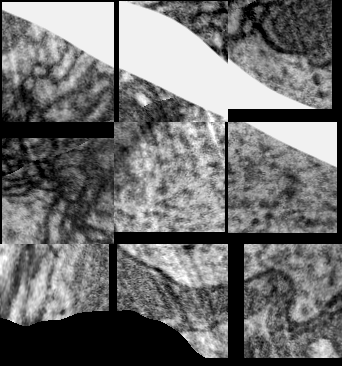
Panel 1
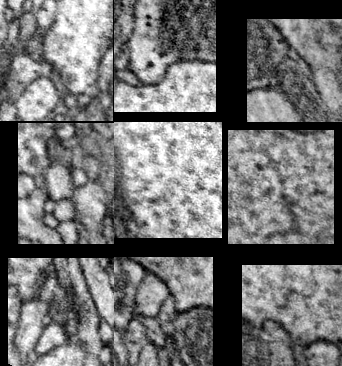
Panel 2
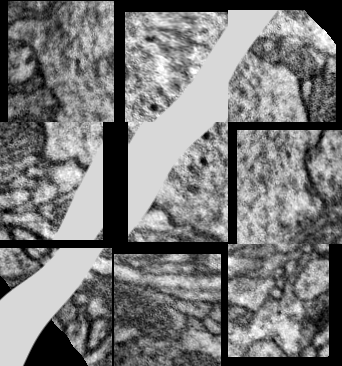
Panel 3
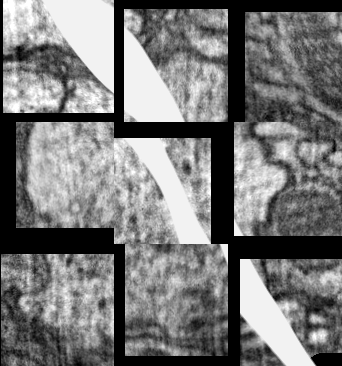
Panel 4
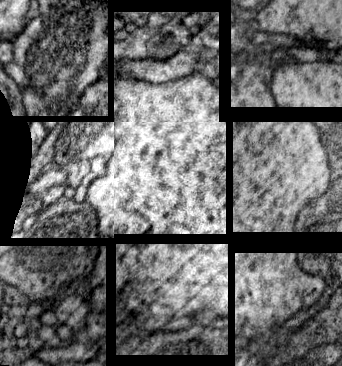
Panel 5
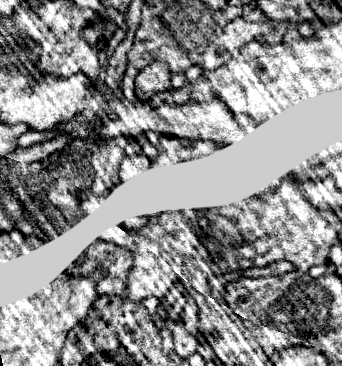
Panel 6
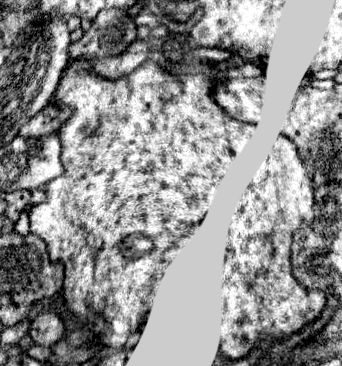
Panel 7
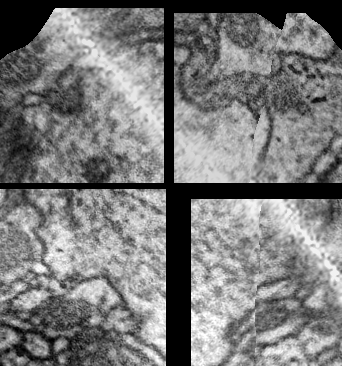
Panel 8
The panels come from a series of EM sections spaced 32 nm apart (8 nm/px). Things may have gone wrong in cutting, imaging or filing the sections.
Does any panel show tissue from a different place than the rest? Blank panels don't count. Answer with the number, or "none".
6

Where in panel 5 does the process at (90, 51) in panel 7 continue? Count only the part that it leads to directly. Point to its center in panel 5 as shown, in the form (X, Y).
(163, 37)

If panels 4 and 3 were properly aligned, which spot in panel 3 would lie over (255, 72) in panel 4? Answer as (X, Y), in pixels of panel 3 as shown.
(191, 278)

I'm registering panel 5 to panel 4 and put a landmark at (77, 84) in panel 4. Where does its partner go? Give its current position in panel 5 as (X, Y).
(261, 77)

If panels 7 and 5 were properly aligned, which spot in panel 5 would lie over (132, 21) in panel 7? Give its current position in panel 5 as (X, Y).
(187, 28)

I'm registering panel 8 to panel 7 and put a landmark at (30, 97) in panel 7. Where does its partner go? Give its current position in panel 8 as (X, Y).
(129, 353)

